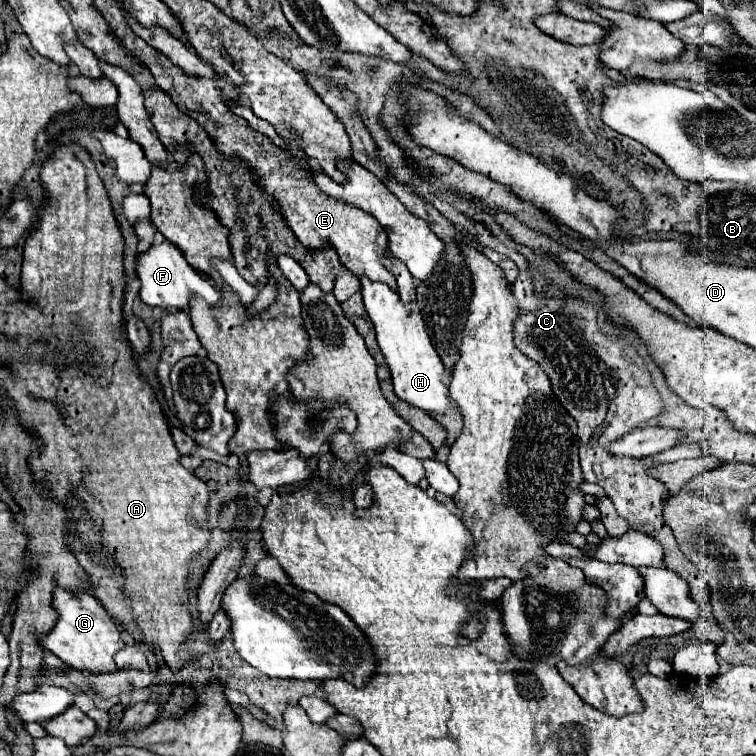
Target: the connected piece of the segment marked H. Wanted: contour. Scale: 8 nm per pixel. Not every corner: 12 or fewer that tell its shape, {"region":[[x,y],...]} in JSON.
{"region":[[387,255],[399,291],[361,279],[395,395],[429,415],[459,411],[415,301]]}

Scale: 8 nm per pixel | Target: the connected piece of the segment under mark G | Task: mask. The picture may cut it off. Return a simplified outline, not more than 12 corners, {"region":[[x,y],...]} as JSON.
{"region":[[55,589],[41,639],[71,669],[115,673],[125,641],[87,591]]}

